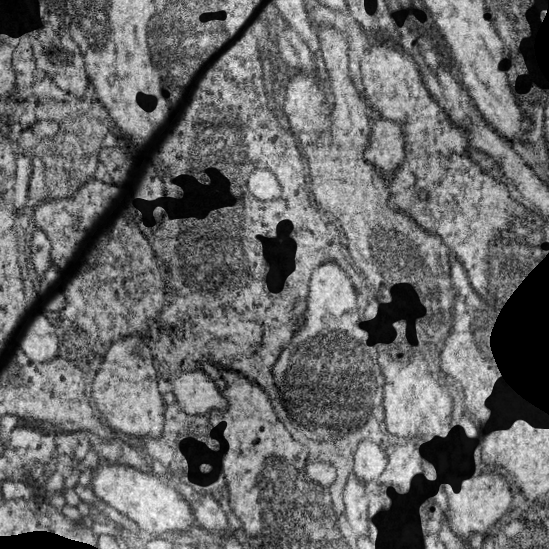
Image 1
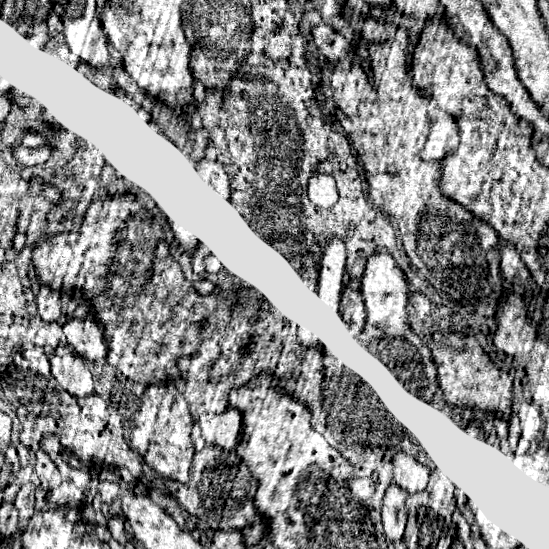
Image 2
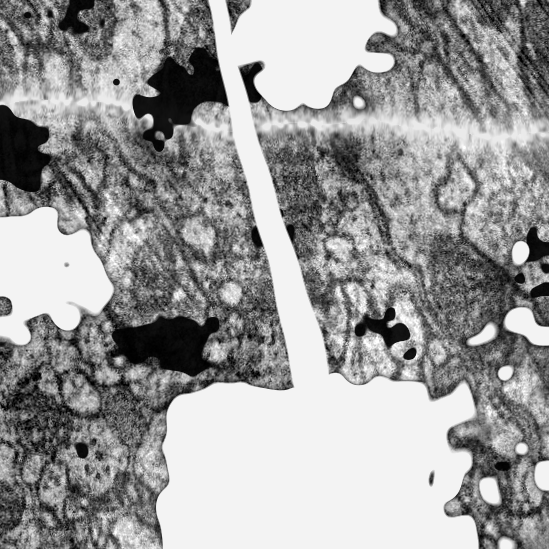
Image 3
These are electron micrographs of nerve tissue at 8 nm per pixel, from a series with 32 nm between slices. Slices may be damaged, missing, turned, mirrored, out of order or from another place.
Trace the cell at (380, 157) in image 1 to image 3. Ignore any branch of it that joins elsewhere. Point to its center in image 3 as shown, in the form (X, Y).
(461, 185)

